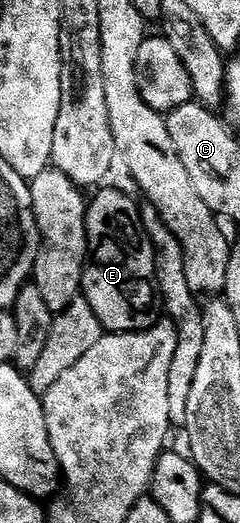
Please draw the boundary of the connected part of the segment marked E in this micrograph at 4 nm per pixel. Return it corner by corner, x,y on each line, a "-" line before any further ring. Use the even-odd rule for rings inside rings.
102,189
87,206
87,259
83,263
81,293
107,333
138,333
152,324
151,308
157,305
155,250
143,231
140,206
135,206
119,189

